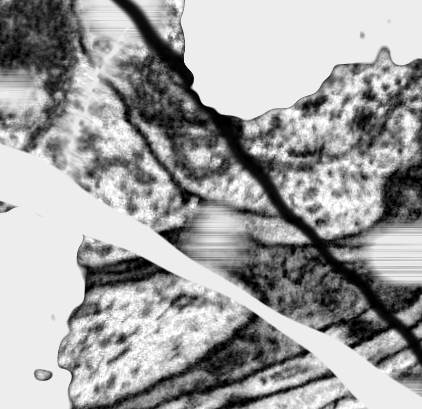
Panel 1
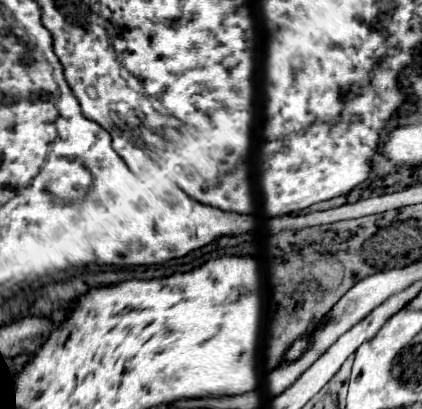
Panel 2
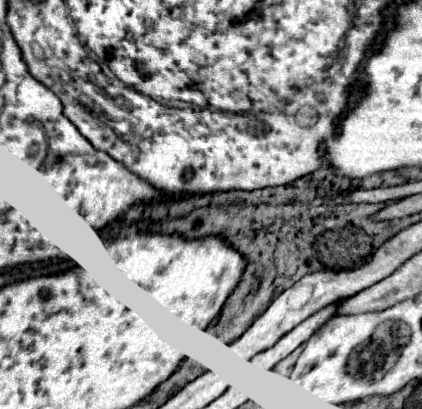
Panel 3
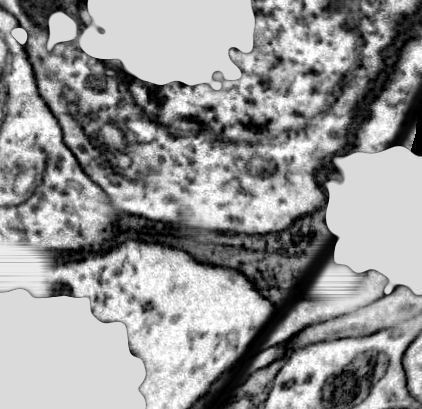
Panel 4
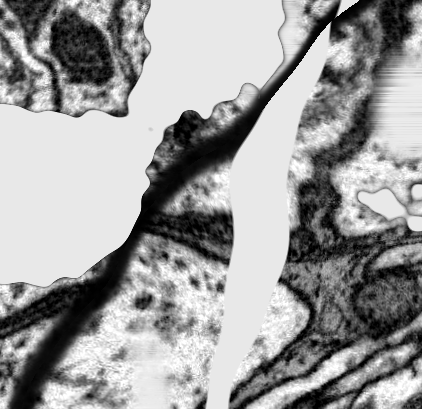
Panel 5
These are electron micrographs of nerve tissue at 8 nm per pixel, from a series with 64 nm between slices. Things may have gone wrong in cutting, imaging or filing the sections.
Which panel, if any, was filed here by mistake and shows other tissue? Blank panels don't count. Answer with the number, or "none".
none

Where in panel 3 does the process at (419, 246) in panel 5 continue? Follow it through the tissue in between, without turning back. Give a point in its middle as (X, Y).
(415, 205)

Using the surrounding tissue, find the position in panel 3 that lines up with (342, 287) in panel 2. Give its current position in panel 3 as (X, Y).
(294, 272)

